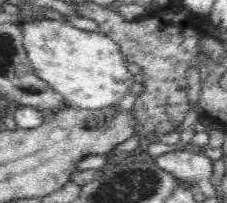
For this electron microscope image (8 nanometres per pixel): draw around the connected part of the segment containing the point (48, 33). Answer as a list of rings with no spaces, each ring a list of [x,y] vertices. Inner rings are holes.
[[[45,18],[26,19],[21,23],[23,45],[35,73],[47,82],[54,91],[58,91],[67,106],[86,110],[98,110],[119,104],[123,96],[130,92],[133,75],[128,71],[127,60],[121,53],[120,47],[109,36],[100,32],[78,30],[60,20]]]

